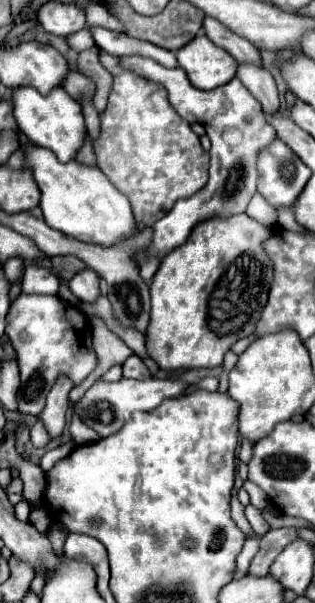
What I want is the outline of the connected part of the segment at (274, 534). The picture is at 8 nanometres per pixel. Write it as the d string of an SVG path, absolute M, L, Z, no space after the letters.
M282 527L282 529L270 529L266 535L260 537L260 551L250 563L248 575L264 577L268 575L268 567L274 563L274 559L280 555L280 551L298 539L296 527Z

